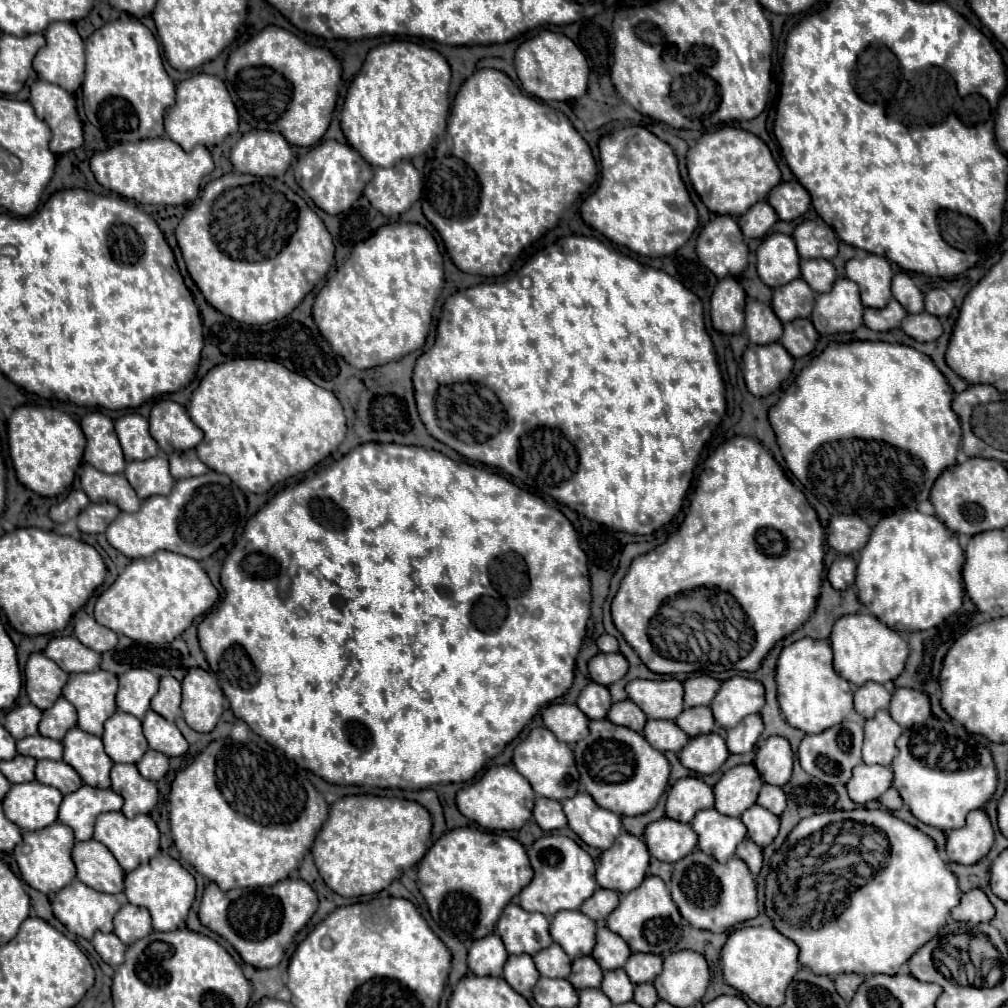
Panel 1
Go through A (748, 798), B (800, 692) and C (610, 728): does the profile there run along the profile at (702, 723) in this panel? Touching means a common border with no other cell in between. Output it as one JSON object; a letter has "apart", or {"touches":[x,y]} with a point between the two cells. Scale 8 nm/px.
{"A":"apart","B":"apart","C":"apart"}

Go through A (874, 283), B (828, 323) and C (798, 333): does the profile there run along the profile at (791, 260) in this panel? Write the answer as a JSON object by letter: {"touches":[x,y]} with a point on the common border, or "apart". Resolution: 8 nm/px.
{"A":"apart","B":"apart","C":"apart"}

